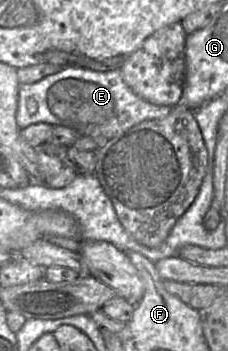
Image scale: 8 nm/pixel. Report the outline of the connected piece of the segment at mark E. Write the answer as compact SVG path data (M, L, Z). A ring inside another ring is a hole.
M68 67L31 84L20 85L16 122L20 129L37 123L64 126L74 129L80 136L114 139L129 128L146 120L167 116L173 106L152 104L133 92L124 82L120 70L105 72L80 67Z

